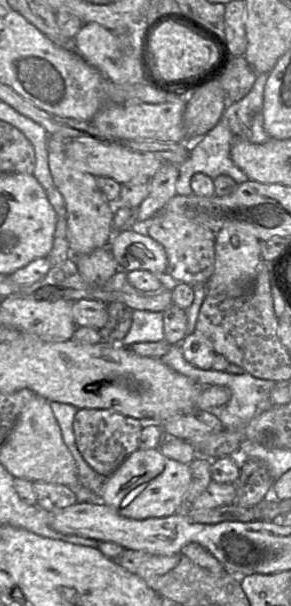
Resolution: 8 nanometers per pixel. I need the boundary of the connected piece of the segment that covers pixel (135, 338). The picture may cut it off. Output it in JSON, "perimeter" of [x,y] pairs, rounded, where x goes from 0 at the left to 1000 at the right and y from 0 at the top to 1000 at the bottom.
{"perimeter":[[[460,512],[454,536],[416,569],[447,573],[485,564],[546,564],[564,559],[564,531],[557,515]]]}

